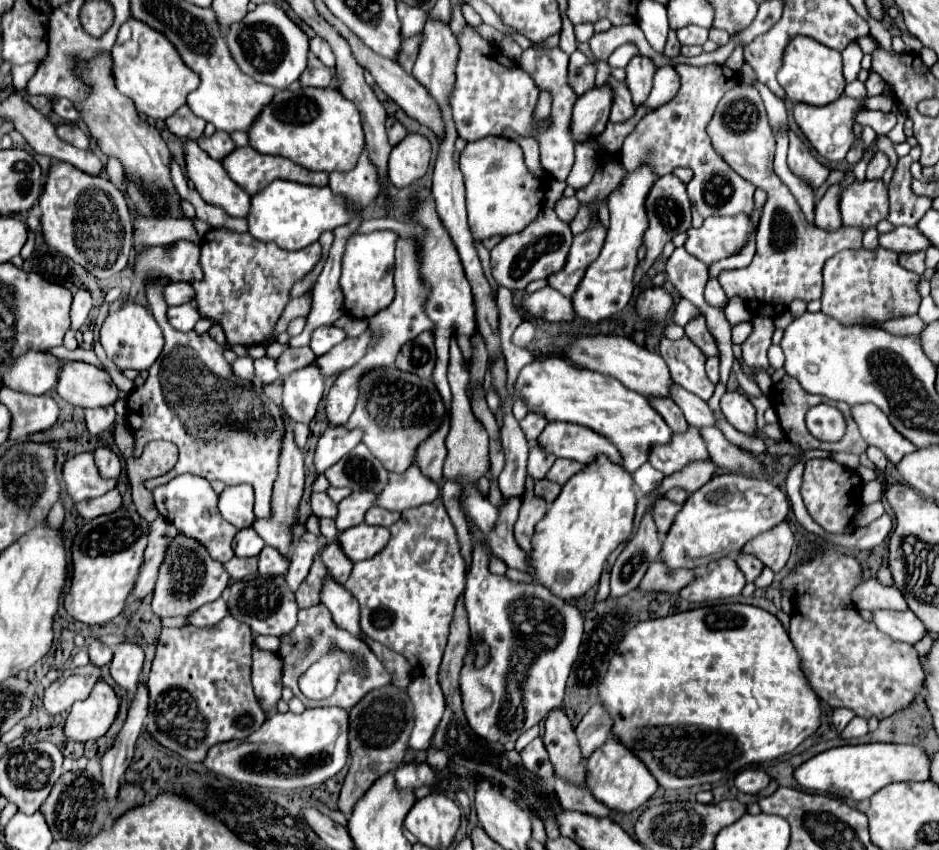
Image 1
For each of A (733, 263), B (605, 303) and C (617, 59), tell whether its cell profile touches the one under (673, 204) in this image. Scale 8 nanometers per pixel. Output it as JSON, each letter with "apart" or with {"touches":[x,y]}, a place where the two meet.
{"A":"apart","B":{"touches":[646,210]},"C":"apart"}

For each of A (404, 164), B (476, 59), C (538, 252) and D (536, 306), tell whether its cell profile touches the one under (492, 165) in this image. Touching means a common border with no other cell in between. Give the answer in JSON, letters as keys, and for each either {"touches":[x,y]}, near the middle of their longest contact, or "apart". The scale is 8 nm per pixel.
{"A":"apart","B":{"touches":[485,138]},"C":{"touches":[526,226]},"D":"apart"}

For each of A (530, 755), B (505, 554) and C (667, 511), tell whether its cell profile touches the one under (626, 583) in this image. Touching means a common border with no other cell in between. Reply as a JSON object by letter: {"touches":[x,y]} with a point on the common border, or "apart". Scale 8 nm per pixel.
{"A":"apart","B":"apart","C":{"touches":[655,524]}}

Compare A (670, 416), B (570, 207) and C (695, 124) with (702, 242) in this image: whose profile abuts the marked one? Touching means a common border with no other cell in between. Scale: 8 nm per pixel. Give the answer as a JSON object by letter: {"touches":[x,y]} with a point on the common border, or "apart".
{"A":"apart","B":"apart","C":{"touches":[726,215]}}

